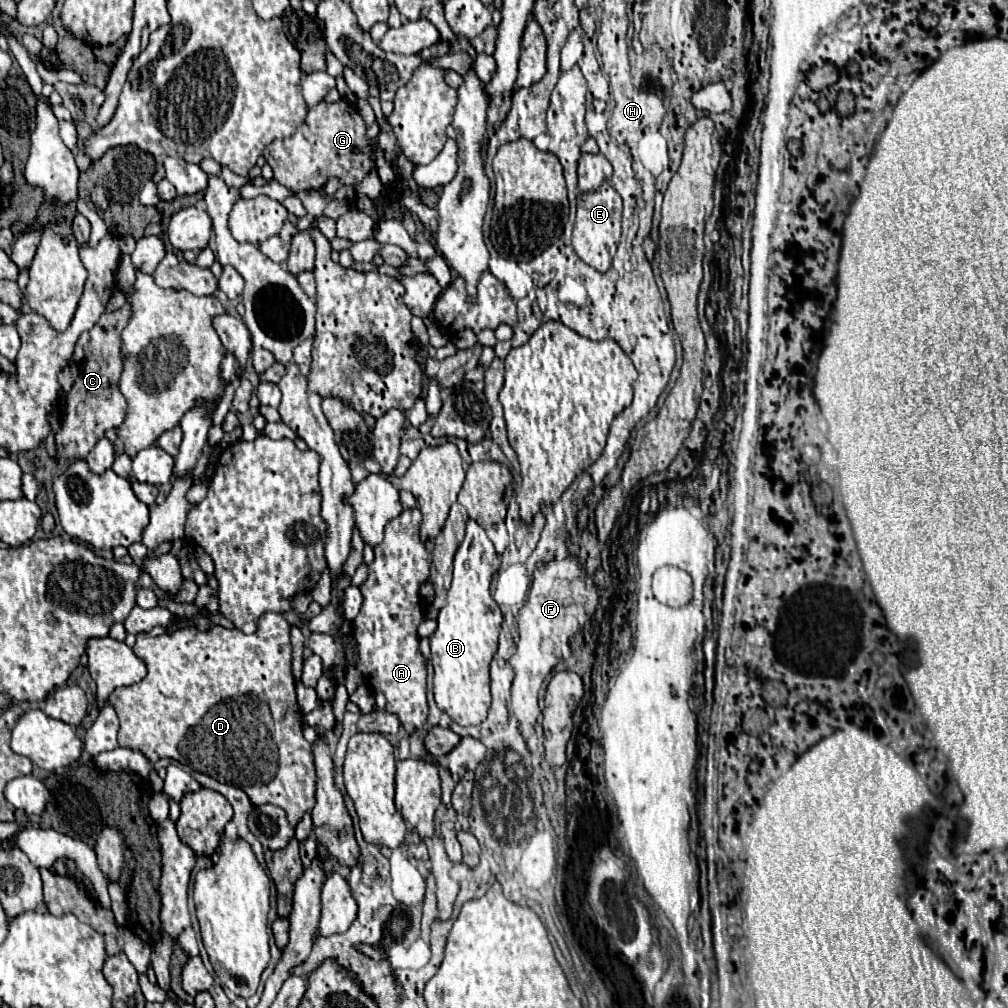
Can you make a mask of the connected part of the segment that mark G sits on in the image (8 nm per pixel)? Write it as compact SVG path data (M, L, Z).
M344 99L336 103L320 103L308 111L304 125L288 139L276 139L264 149L266 163L274 171L274 179L286 189L298 193L304 189L322 189L330 177L338 177L344 185L356 185L374 165L375 148L384 149L386 161L392 165L398 179L406 179L414 171L410 163L398 149L392 127L385 121L381 132L374 139L366 137L366 125L354 103Z

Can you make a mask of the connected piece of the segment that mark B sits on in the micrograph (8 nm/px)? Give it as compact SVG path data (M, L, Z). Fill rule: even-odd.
M468 521L466 537L454 557L454 579L448 589L448 603L438 613L438 629L432 635L434 699L440 711L448 713L458 725L480 725L490 709L488 667L498 647L502 613L490 595L492 575L500 567L500 557L486 531Z

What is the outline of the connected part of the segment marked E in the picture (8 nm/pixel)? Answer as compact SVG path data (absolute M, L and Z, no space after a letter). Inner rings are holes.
M604 181L598 191L582 193L578 199L572 247L576 255L596 271L606 271L612 265L612 257L620 241L620 217L622 217L622 199L608 181Z

